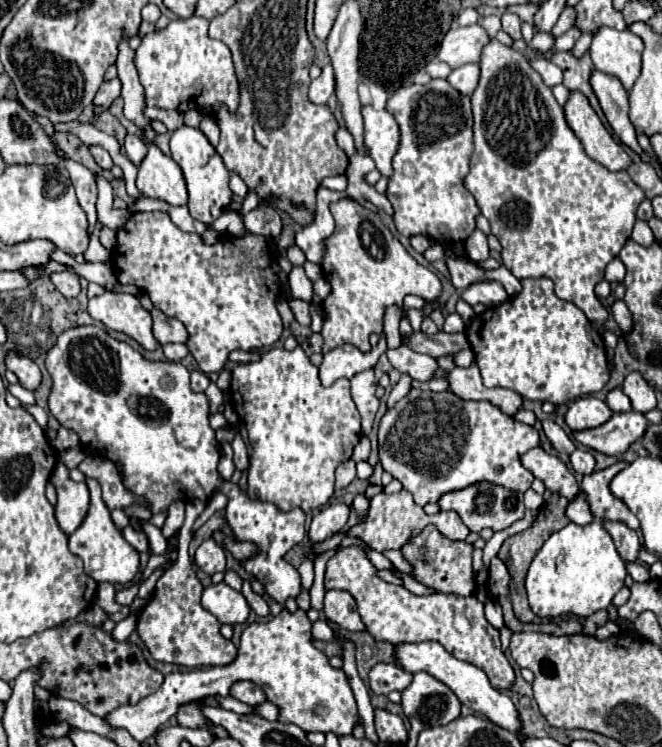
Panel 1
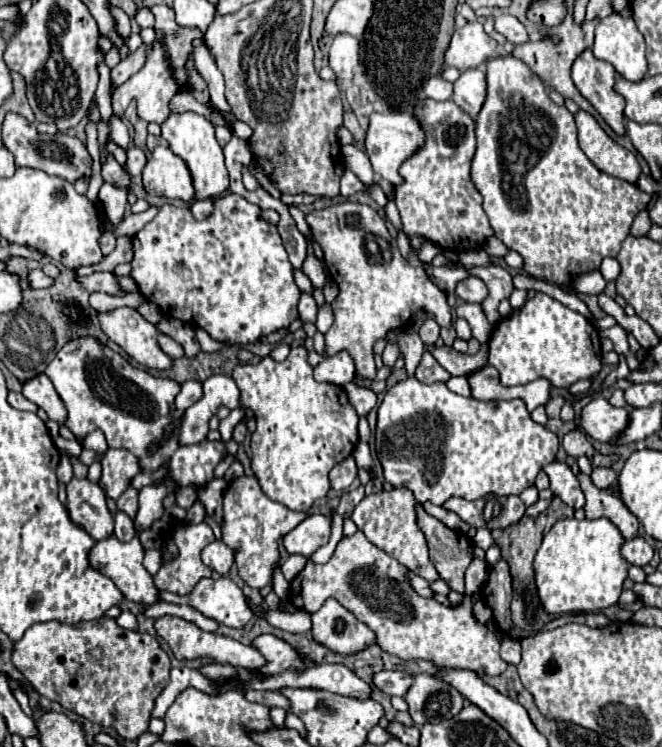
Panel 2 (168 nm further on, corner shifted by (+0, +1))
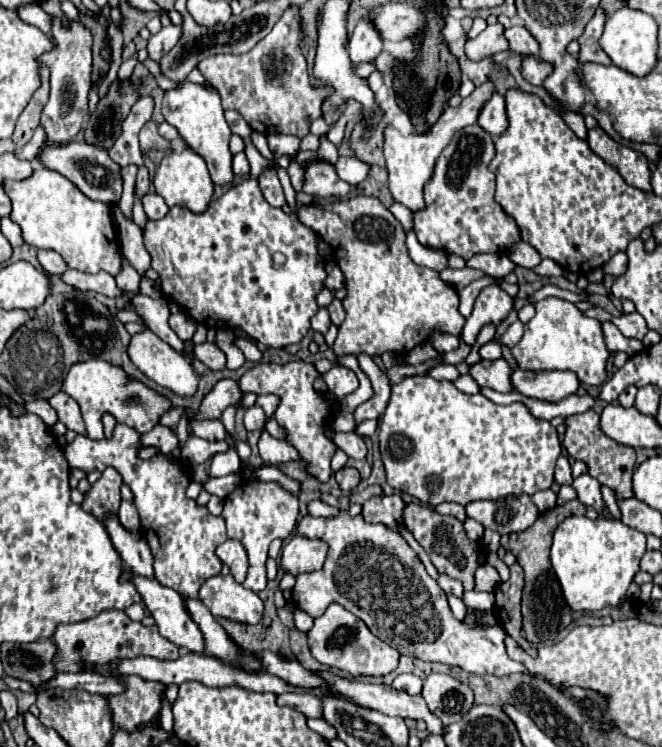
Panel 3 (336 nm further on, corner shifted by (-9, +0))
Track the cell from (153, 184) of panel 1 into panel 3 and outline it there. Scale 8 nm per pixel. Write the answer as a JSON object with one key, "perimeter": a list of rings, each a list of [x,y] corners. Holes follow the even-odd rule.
{"perimeter":[[[183,150],[183,152],[169,152],[157,172],[155,172],[155,190],[157,194],[169,204],[169,206],[187,206],[191,212],[203,212],[203,208],[207,208],[211,194],[213,194],[213,182],[209,178],[209,170],[205,160],[195,154],[193,150]]]}

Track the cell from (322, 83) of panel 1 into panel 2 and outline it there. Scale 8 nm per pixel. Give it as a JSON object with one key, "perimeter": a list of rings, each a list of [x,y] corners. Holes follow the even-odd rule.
{"perimeter":[[[336,35],[330,47],[330,67],[336,71],[338,81],[352,79],[354,67],[360,63],[360,41],[354,35]]]}

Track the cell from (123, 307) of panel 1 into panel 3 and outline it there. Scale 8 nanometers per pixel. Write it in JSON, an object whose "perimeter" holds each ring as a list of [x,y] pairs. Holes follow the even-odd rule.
{"perimeter":[[[145,328],[143,332],[137,332],[137,334],[131,336],[131,342],[129,342],[129,346],[127,346],[127,354],[129,354],[131,362],[133,362],[145,376],[149,376],[151,380],[155,380],[159,386],[165,386],[165,388],[169,388],[169,390],[173,390],[175,394],[181,394],[181,396],[191,396],[191,394],[195,394],[199,378],[197,378],[191,362],[189,362],[183,354],[175,352],[169,344],[165,344],[163,340],[159,340],[149,328]]]}

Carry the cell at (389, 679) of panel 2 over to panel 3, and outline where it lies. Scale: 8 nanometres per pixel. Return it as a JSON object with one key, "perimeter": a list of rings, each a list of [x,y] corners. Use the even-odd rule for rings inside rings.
{"perimeter":[[[399,674],[393,680],[393,688],[397,690],[405,690],[407,694],[419,694],[419,688],[423,686],[423,680],[415,674]]]}

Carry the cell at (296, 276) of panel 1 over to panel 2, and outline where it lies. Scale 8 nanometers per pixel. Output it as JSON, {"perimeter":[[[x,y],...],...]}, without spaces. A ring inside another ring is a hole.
{"perimeter":[[[302,293],[300,303],[298,303],[298,311],[300,311],[300,321],[304,323],[316,323],[316,315],[318,315],[318,305],[314,301],[312,295]]]}

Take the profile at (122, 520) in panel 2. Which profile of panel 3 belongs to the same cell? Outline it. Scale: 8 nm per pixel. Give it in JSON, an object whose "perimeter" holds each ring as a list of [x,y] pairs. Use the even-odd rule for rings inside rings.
{"perimeter":[[[123,500],[117,516],[119,516],[119,522],[123,524],[125,530],[129,530],[131,534],[141,532],[141,520],[139,520],[139,514],[137,514],[137,508],[135,508],[133,502],[125,502]]]}

